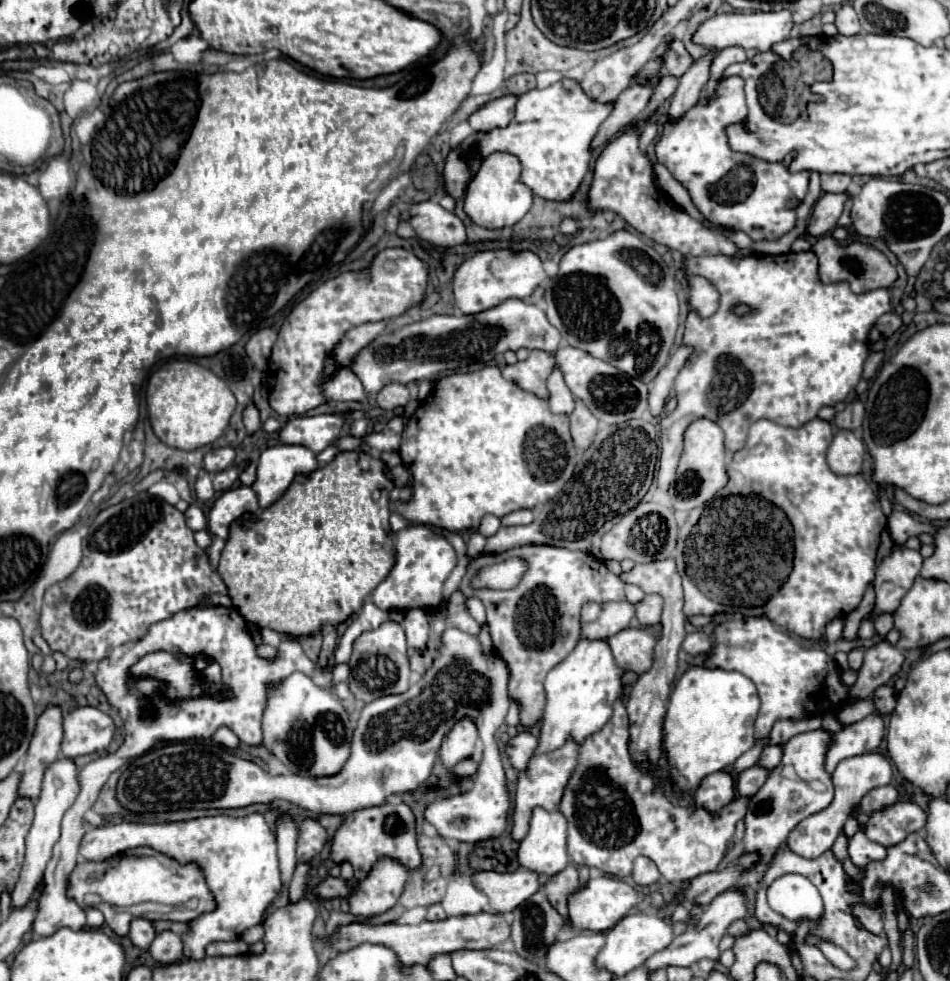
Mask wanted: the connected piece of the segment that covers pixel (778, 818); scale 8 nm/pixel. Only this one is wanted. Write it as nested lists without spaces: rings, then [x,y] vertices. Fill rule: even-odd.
[[[815,729],[807,733],[799,733],[785,743],[785,755],[781,763],[771,771],[771,777],[751,797],[749,811],[745,815],[745,851],[757,851],[761,861],[771,859],[779,843],[789,835],[789,831],[803,819],[823,811],[833,801],[833,783],[831,775],[825,771],[825,753],[833,745],[833,733],[827,729]],[[815,787],[823,787],[817,791]]]

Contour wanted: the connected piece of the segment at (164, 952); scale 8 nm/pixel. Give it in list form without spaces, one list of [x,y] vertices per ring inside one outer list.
[[[161,933],[153,939],[149,953],[155,961],[167,965],[167,963],[175,963],[183,957],[183,941],[179,935],[175,933]]]

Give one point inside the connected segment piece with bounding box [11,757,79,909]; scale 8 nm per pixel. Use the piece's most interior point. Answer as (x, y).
(60, 786)

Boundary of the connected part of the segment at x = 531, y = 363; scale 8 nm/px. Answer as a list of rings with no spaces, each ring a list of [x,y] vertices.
[[[531,351],[525,361],[517,361],[515,365],[503,367],[503,377],[507,381],[517,383],[521,389],[535,393],[537,397],[549,399],[547,391],[547,377],[555,369],[555,357],[547,351]]]

